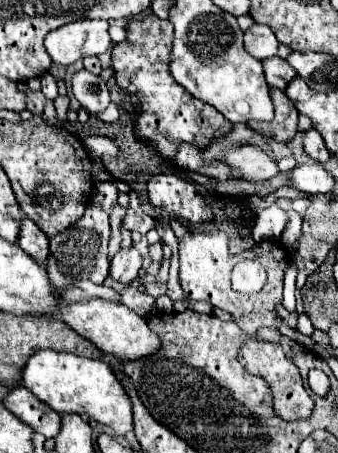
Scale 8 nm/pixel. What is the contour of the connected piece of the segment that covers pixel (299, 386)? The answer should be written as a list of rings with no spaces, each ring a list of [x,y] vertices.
[[[248,339],[248,343],[240,349],[238,359],[240,359],[240,363],[244,365],[244,369],[248,373],[262,377],[270,385],[272,395],[274,395],[274,411],[280,419],[284,419],[284,421],[302,421],[302,419],[308,419],[312,415],[314,401],[310,399],[310,395],[304,389],[298,367],[290,359],[286,359],[280,345]]]

